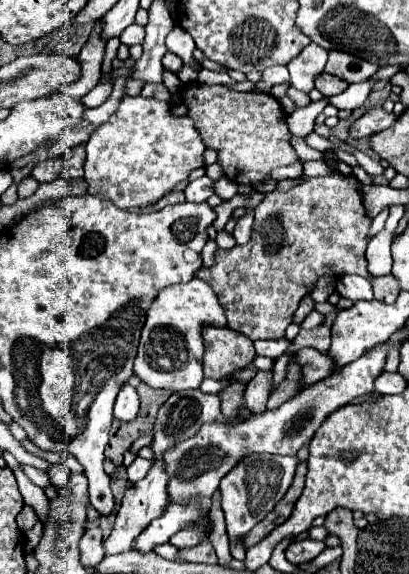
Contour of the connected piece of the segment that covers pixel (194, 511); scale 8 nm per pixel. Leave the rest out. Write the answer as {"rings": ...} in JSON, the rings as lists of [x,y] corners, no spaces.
{"rings":[[[197,499],[183,503],[183,505],[169,503],[165,513],[161,517],[157,517],[153,523],[149,523],[149,527],[135,539],[133,547],[139,553],[151,553],[157,545],[167,543],[171,539],[171,535],[175,535],[177,531],[185,529],[187,525],[195,523],[201,517],[207,517],[207,513],[197,509]]]}

